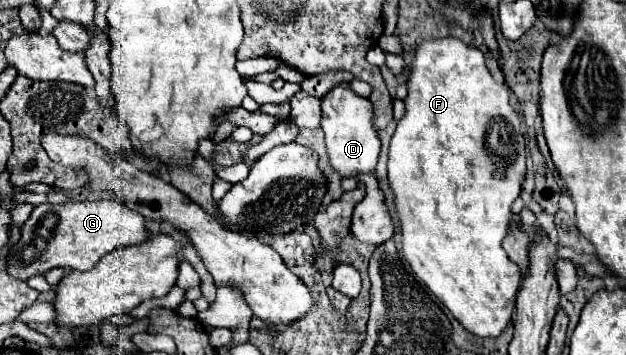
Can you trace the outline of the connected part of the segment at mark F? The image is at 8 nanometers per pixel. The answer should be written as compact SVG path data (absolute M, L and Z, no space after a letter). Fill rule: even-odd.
M452 36L432 38L418 46L406 86L406 112L398 120L388 152L388 184L394 194L394 208L400 220L404 258L412 272L424 280L434 296L468 332L482 338L496 338L512 320L516 292L522 280L518 276L518 266L502 248L502 240L510 234L512 204L520 196L522 182L526 178L526 168L516 166L516 162L526 162L520 114L510 104L510 88L506 82L498 80L484 54ZM496 116L506 118L514 128L516 158L508 166L498 165L497 159L486 150L486 134L492 118Z

